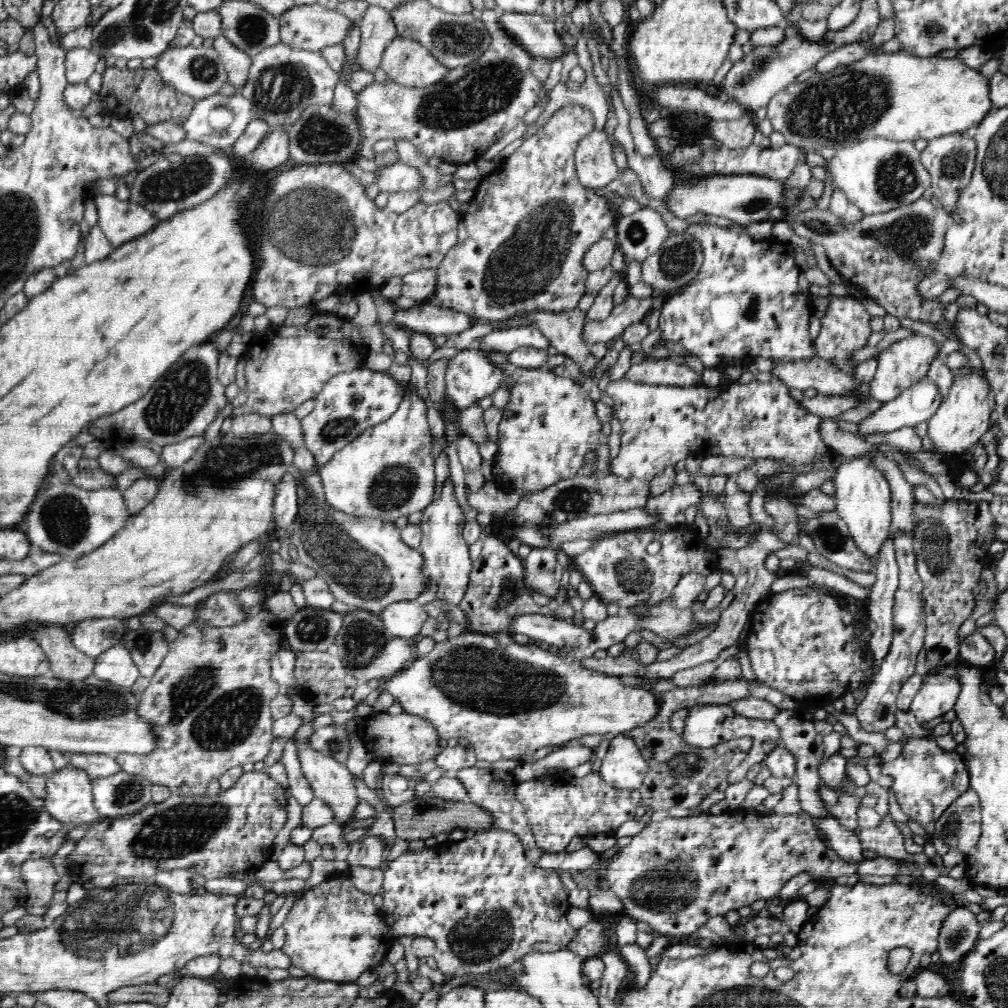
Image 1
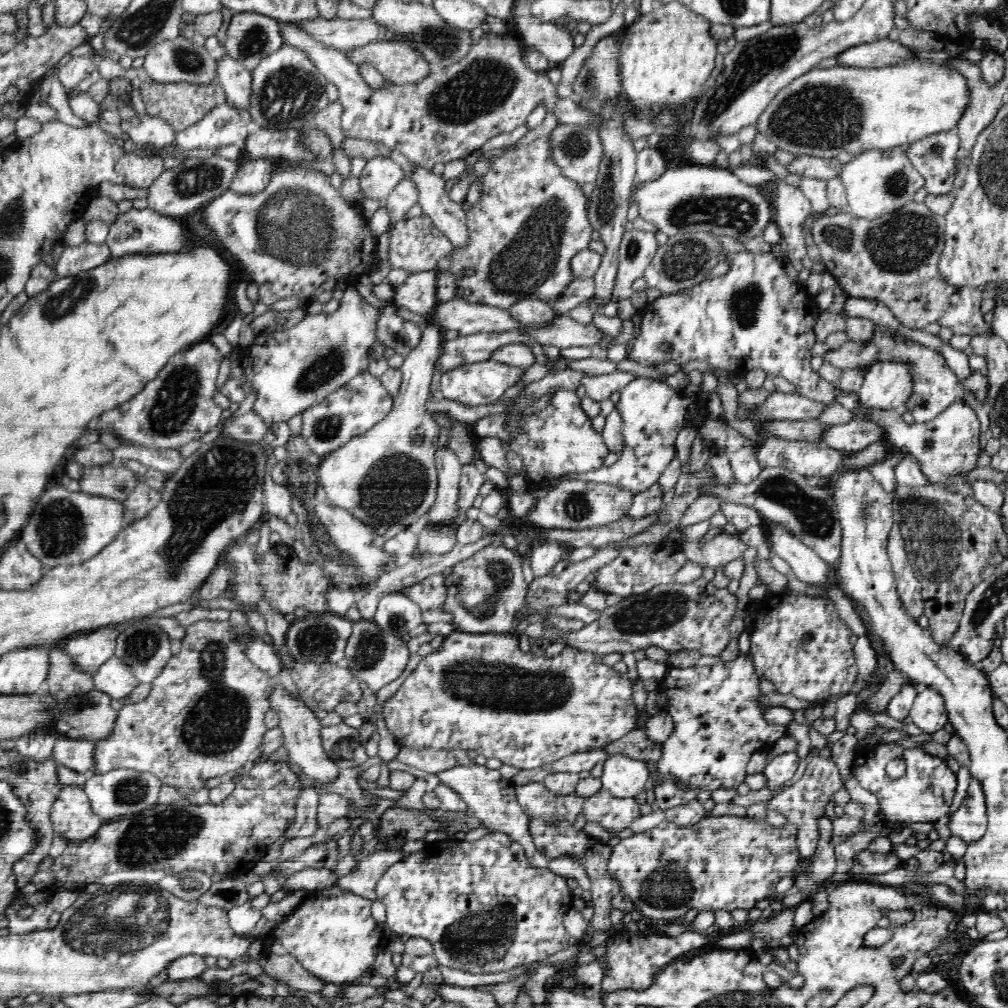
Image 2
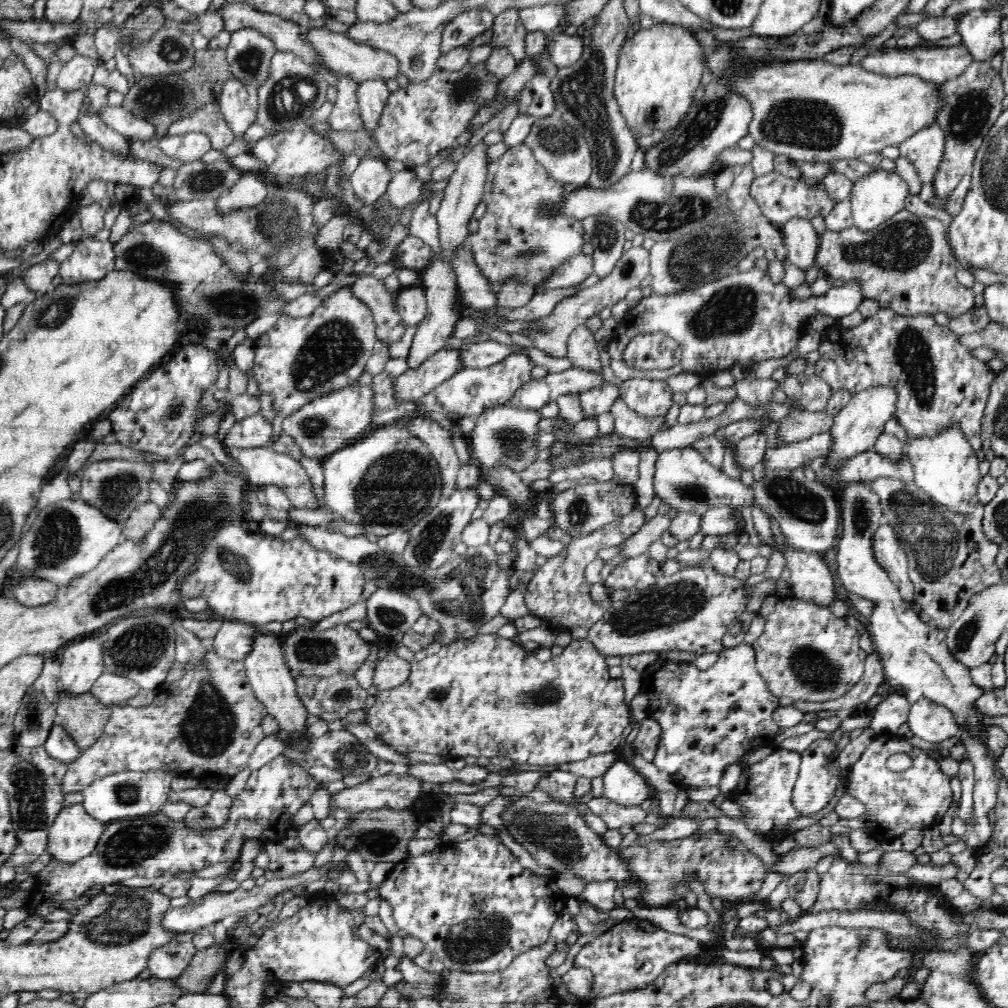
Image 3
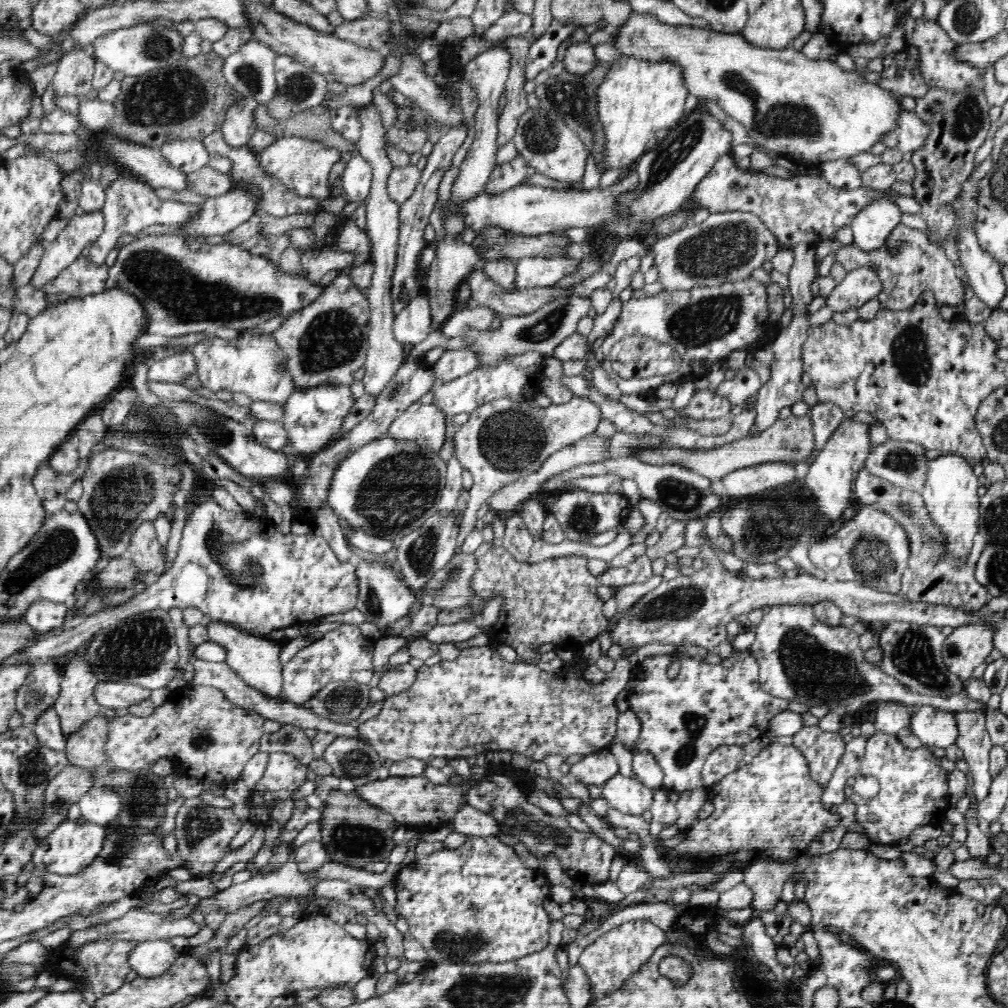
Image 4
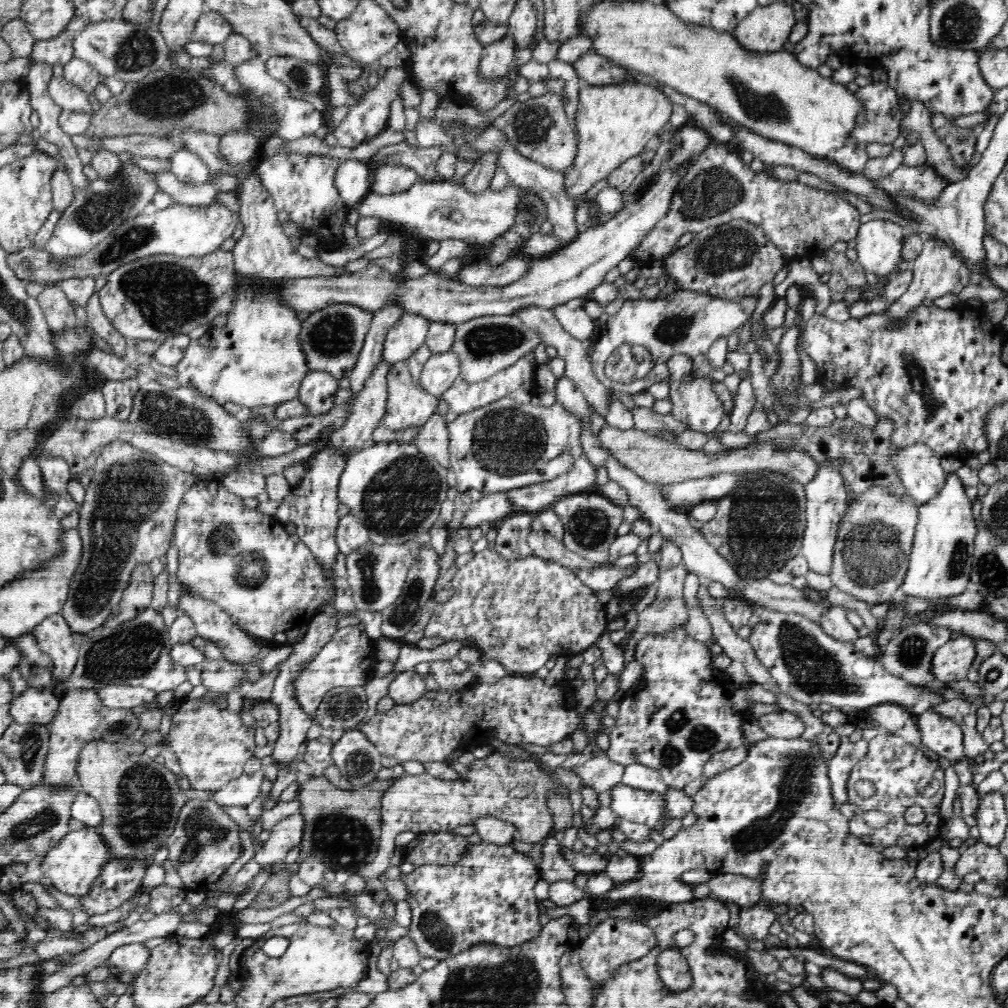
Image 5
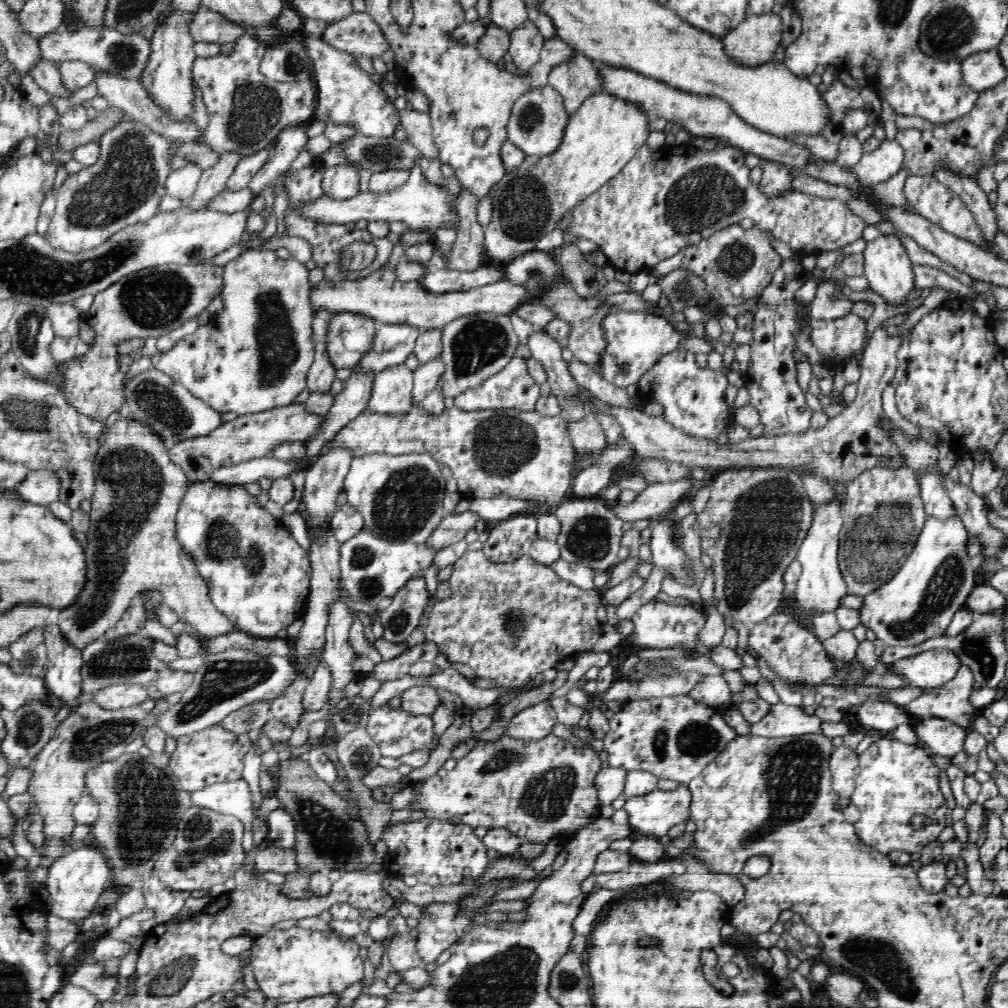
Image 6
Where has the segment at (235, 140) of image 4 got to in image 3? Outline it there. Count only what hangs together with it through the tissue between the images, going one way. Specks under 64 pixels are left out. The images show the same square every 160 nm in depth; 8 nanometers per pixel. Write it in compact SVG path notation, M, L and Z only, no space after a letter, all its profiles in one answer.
M234 76L224 84L218 104L228 127L238 138L243 138L246 130L256 123L259 110L257 93L252 84L242 83Z

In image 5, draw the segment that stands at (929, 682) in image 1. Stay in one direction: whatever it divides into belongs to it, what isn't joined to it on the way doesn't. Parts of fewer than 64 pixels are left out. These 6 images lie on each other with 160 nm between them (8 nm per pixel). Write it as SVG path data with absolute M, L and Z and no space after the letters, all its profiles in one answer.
M927 709L917 716L923 746L927 746L951 765L965 760L963 732L957 722Z

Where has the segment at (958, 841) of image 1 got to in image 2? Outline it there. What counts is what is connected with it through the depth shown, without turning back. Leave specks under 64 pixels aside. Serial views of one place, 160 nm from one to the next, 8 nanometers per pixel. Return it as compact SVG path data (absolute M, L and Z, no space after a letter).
M972 777L967 789L967 797L963 805L950 815L948 826L952 835L972 844L984 836L987 825L986 797L984 797L980 781Z

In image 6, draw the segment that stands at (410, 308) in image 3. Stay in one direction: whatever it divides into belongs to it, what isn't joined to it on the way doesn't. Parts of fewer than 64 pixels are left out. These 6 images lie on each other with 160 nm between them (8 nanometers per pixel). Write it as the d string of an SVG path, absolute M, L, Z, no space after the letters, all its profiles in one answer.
M383 324L375 331L371 349L353 370L378 374L388 367L402 364L413 353L421 331L409 324Z

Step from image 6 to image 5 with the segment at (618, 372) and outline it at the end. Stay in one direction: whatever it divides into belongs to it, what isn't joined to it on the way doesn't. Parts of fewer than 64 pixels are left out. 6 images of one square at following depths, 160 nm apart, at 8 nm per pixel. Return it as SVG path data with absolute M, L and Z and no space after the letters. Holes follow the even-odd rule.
M679 289L673 299L628 299L614 315L605 316L602 322L602 333L590 354L592 370L598 380L611 390L619 390L630 395L646 391L649 386L669 377L665 364L671 356L685 354L692 358L698 354L707 354L711 345L722 337L729 337L732 332L750 319L758 302L756 296L746 296L736 302L727 298L718 298L710 294ZM621 345L641 345L650 350L655 365L644 378L632 384L620 384L605 374L605 364L612 352Z

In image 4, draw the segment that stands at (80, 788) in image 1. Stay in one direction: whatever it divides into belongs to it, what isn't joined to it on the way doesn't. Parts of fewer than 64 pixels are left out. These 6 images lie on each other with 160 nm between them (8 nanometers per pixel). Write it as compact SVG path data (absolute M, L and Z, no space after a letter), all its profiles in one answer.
M80 818L72 821L67 819L62 822L48 836L44 836L33 852L32 862L47 872L54 874L78 874L86 866L94 862L94 858L100 854L104 840L109 832L109 827L99 826Z

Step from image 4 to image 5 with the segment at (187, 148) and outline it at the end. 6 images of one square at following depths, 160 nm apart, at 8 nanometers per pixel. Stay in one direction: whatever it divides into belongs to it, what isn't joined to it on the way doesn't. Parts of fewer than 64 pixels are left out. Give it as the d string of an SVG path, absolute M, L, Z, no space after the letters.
M184 148L170 158L172 174L182 182L205 183L210 174L207 164L195 153Z

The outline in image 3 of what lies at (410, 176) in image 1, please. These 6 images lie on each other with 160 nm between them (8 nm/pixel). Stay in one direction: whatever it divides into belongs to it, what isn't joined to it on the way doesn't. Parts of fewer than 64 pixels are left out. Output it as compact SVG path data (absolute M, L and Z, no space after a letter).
M367 154L361 157L349 179L352 190L361 203L372 206L387 194L392 174L386 166L386 161L375 158L374 154Z

